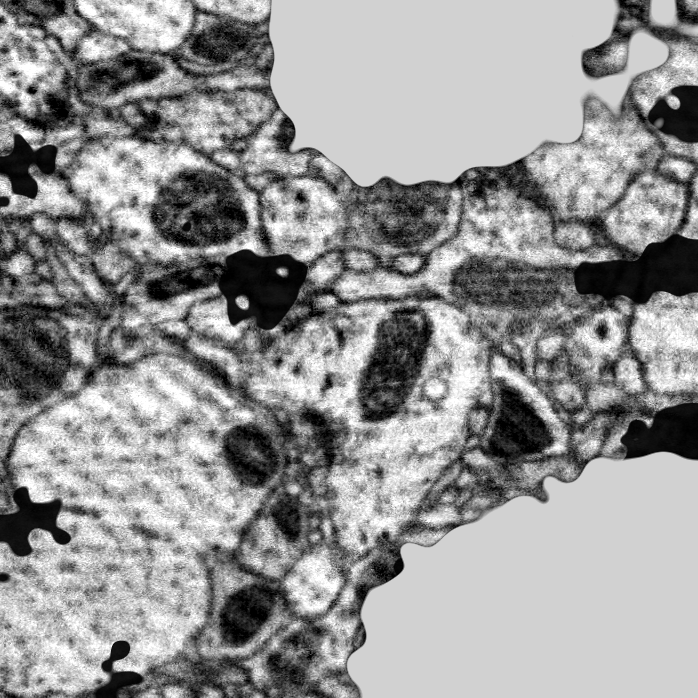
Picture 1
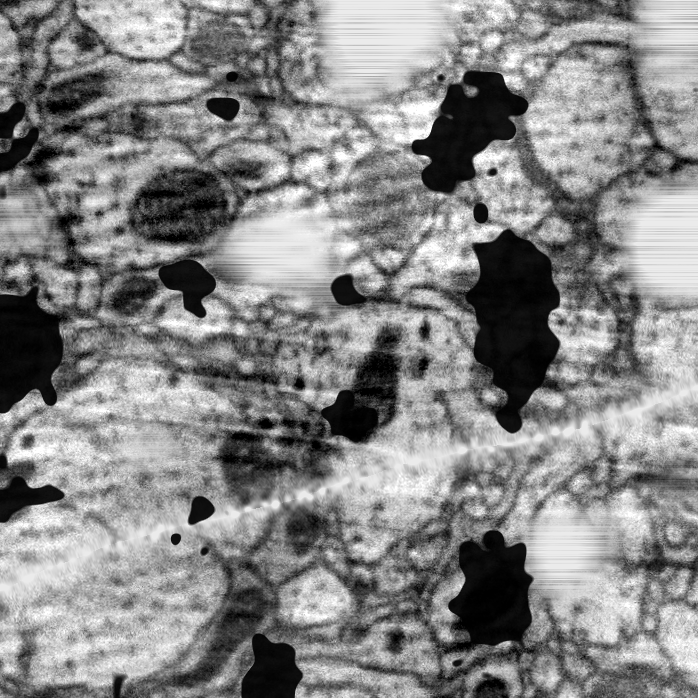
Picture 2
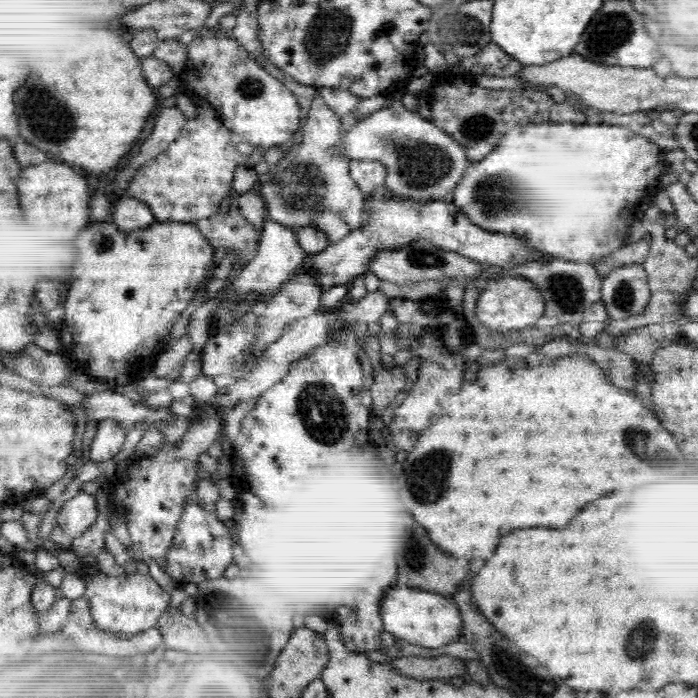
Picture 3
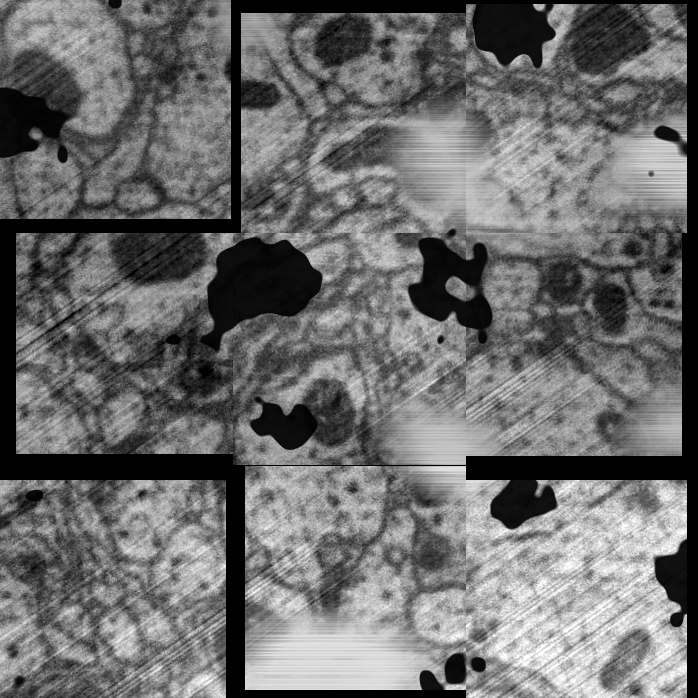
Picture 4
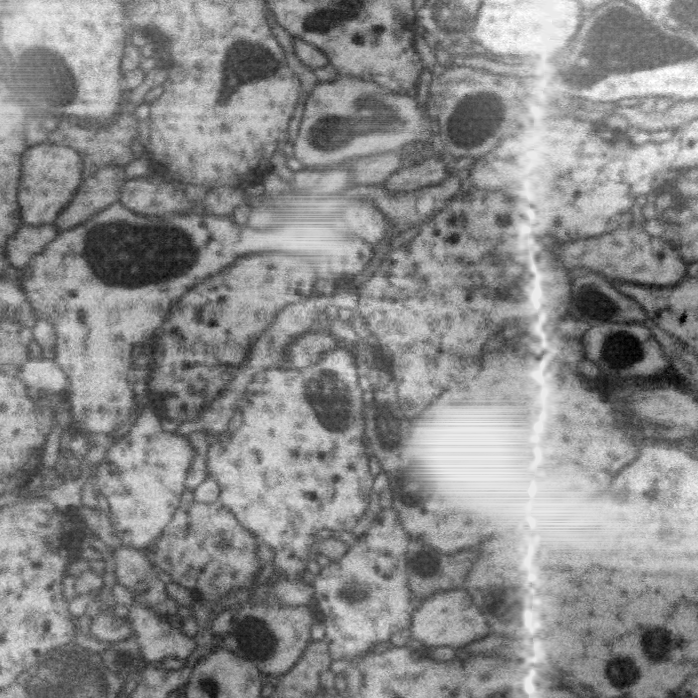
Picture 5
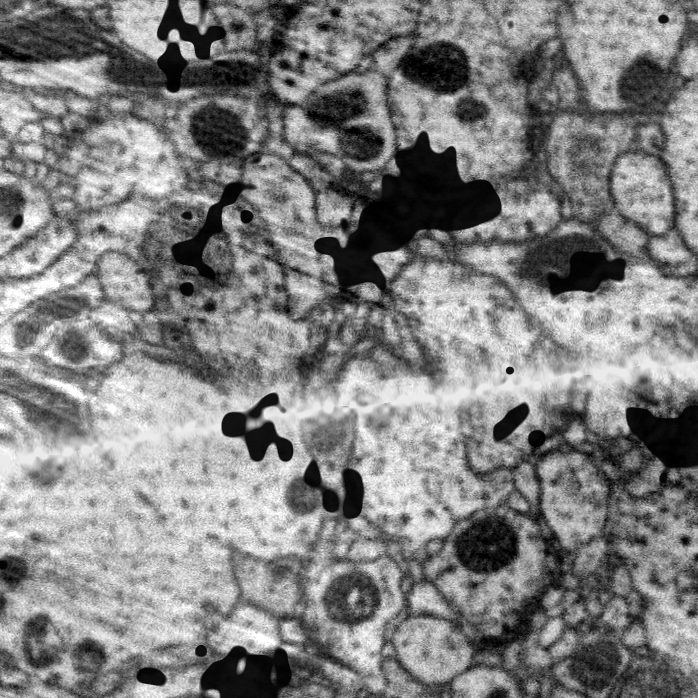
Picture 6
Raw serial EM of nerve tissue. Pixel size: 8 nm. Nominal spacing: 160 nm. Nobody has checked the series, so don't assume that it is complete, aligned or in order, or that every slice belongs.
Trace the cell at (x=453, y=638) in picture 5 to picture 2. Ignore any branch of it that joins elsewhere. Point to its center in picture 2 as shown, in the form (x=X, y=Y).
(x=317, y=596)

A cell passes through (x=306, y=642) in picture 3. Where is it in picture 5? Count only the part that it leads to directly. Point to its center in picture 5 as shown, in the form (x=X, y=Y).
(x=296, y=687)

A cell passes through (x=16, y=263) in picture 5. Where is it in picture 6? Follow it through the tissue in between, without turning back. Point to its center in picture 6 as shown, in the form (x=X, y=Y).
(x=670, y=250)

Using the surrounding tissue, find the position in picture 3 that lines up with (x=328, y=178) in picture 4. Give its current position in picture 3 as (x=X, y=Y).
(x=320, y=166)

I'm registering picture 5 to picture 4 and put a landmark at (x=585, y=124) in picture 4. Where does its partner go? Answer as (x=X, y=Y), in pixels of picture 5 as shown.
(x=595, y=130)

